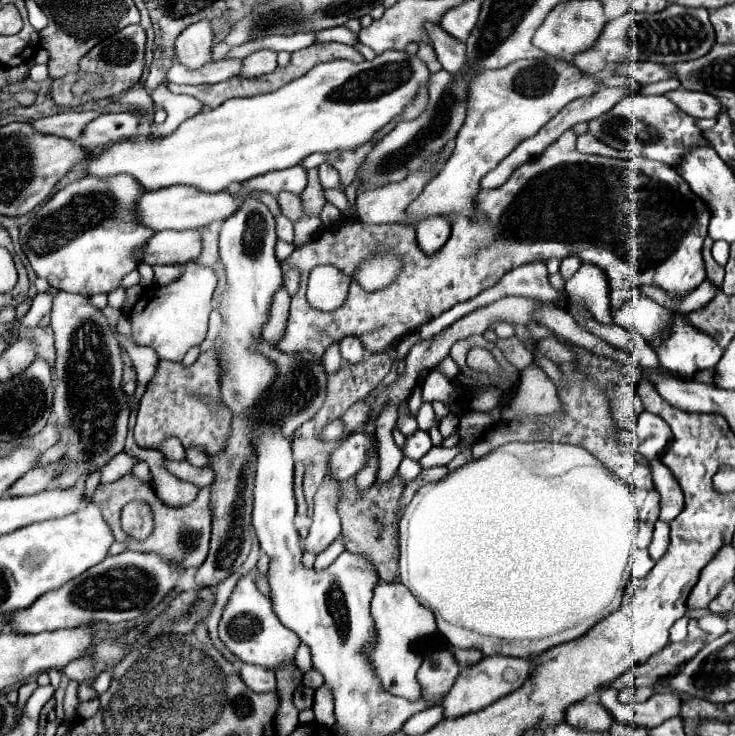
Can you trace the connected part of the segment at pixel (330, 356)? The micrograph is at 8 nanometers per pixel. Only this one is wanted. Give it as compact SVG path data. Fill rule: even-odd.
M333 344L327 348L325 356L323 356L323 366L325 366L325 372L331 374L331 372L337 372L341 368L341 354L339 354L339 346Z

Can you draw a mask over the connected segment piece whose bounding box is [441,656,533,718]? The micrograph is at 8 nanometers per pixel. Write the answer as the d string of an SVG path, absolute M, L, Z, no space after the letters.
M489 656L489 658L483 658L475 666L463 668L459 672L453 688L441 700L443 718L465 716L469 712L477 712L477 710L489 706L491 702L495 702L495 700L511 694L513 690L517 690L525 682L525 678L529 676L531 670L533 670L533 664L529 660L523 660L523 658L507 658L507 656Z

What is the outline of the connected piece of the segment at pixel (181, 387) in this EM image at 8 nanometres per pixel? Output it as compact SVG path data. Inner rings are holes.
M209 350L201 354L189 368L177 362L161 360L157 374L149 382L141 398L135 424L135 442L141 448L155 448L163 440L177 436L183 442L183 446L201 446L209 456L213 456L225 448L229 430L231 430L231 412L225 408L225 404L221 404L219 396L217 354ZM207 398L217 402L215 412L211 412L209 404L205 402Z

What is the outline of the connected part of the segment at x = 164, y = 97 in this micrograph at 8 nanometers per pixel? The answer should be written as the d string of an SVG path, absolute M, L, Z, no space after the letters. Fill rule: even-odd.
M159 84L153 94L151 94L153 102L157 108L163 108L167 110L167 120L158 126L155 126L153 130L153 136L169 136L171 132L175 132L175 128L187 120L189 116L197 114L199 110L203 110L203 104L195 98L189 98L189 96L177 96L173 92L167 90L165 84Z

